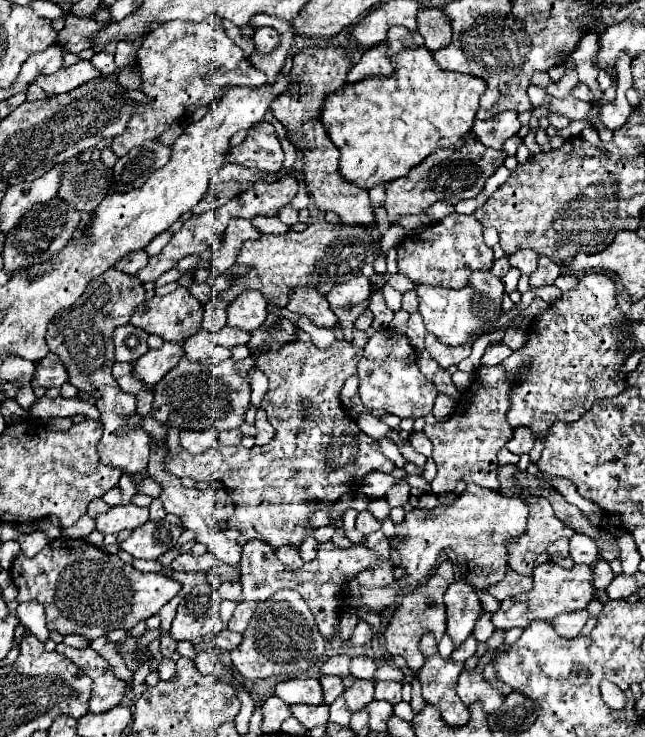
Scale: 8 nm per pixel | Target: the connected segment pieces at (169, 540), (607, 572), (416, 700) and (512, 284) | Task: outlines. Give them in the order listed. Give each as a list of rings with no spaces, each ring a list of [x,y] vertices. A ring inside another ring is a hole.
[[[164,519],[146,521],[146,525],[134,529],[132,535],[120,543],[120,549],[128,551],[134,559],[158,559],[158,555],[176,545],[180,533],[180,527],[170,525]]]
[[[602,559],[596,569],[594,569],[594,587],[600,591],[600,589],[606,589],[610,585],[610,581],[614,579],[614,573],[610,569],[610,565]]]
[[[414,679],[412,681],[412,701],[410,701],[410,707],[412,707],[412,711],[414,713],[418,713],[418,711],[422,711],[424,709],[424,699],[422,699],[422,695],[420,695],[420,681],[418,679]]]
[[[510,269],[510,271],[508,271],[504,277],[502,277],[502,285],[504,285],[506,293],[512,293],[512,291],[516,291],[516,283],[518,283],[518,277],[520,277],[518,269]]]

